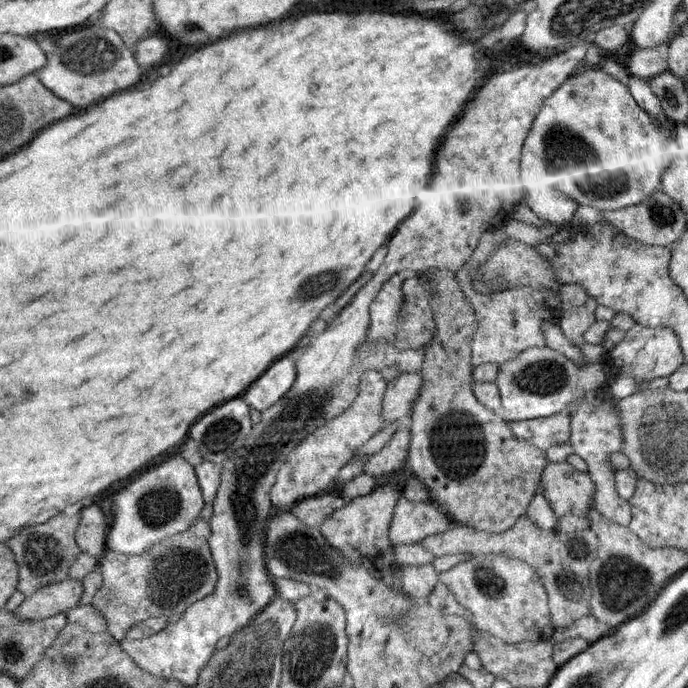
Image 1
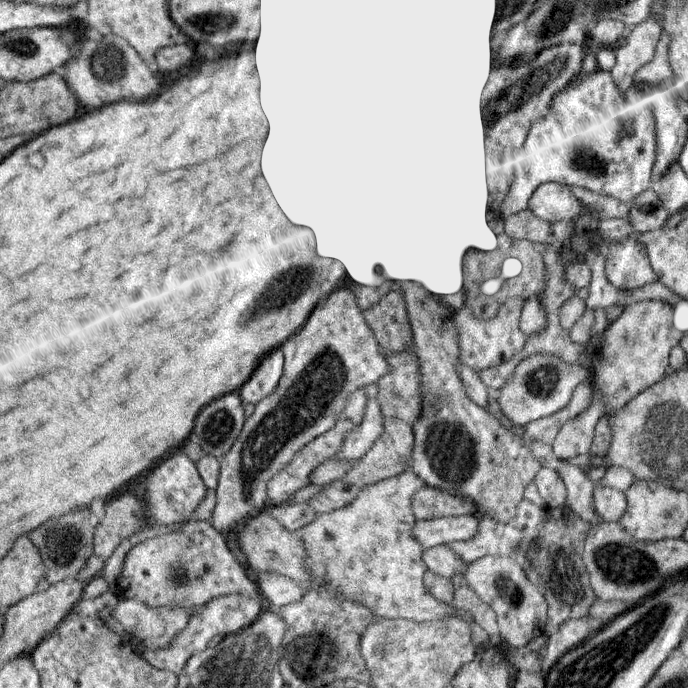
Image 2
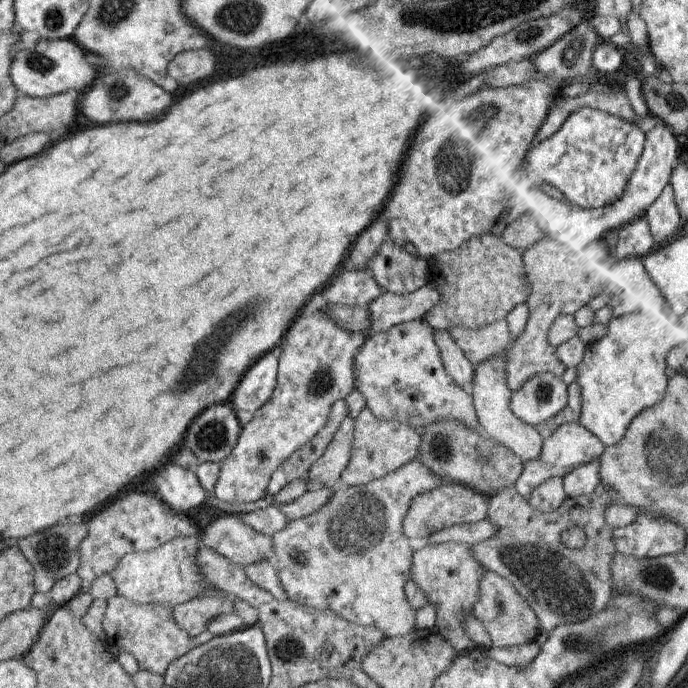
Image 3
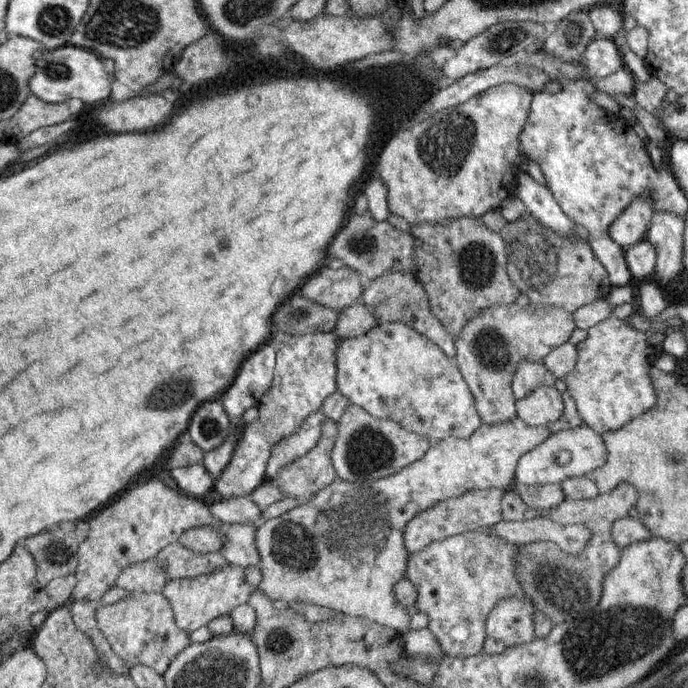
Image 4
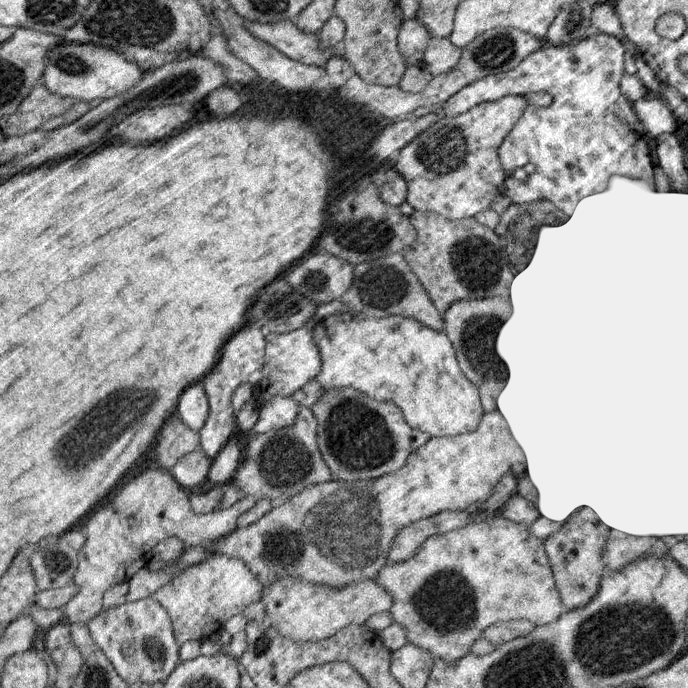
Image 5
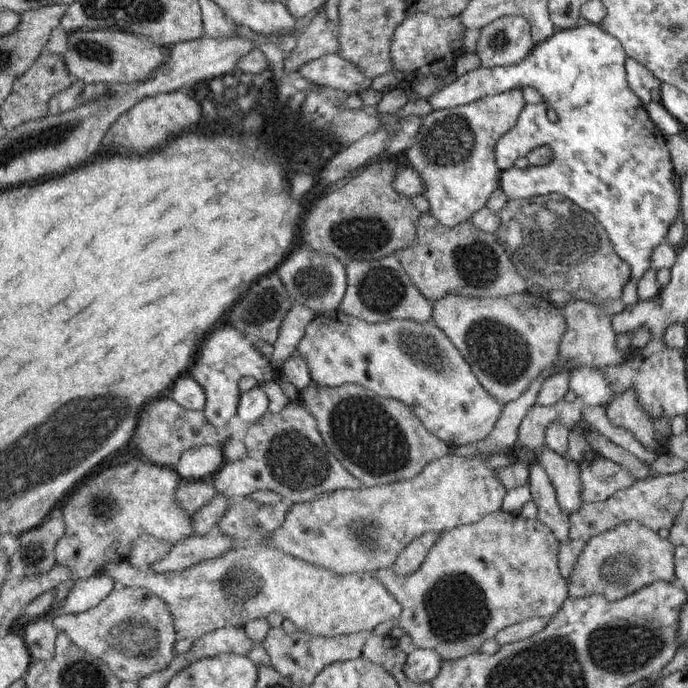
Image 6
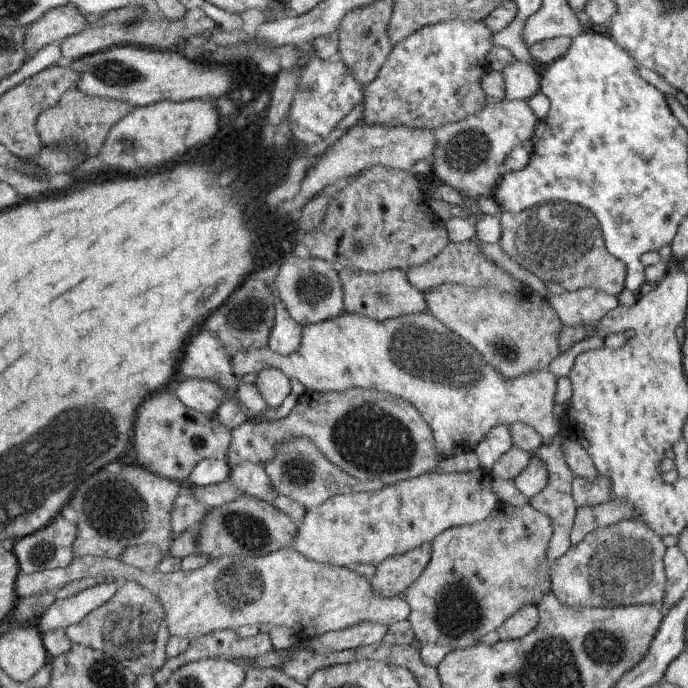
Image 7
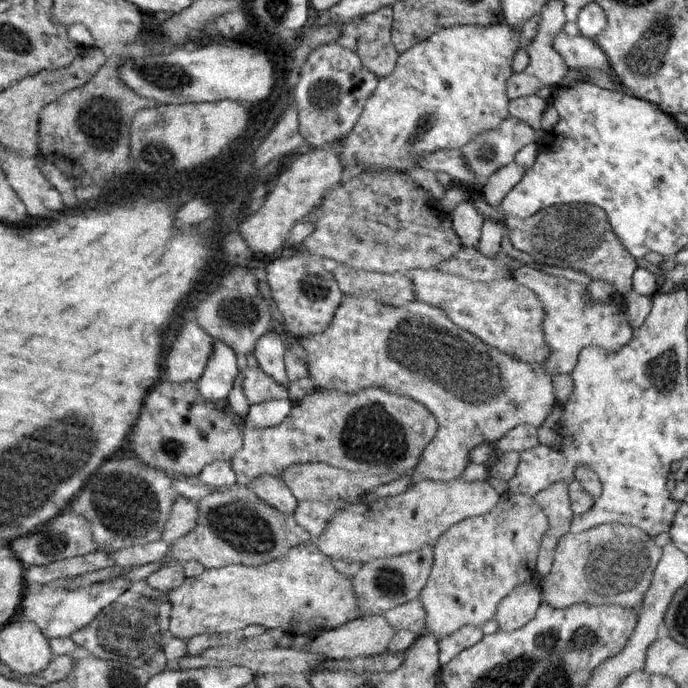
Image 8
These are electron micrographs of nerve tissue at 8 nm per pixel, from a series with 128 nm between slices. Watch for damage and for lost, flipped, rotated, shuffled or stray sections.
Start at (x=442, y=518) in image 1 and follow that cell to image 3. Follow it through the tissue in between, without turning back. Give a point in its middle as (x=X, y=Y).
(x=474, y=533)

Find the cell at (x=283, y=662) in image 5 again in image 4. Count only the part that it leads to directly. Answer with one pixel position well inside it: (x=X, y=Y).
(x=288, y=647)

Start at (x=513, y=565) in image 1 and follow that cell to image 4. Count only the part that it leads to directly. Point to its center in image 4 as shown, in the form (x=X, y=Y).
(x=512, y=623)

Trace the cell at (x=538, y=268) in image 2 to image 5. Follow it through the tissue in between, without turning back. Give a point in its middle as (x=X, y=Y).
(x=461, y=259)

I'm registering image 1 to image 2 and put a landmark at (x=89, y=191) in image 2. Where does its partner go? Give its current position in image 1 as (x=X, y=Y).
(x=89, y=192)

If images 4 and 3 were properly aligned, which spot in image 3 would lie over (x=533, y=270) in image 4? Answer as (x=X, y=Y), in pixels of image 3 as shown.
(x=534, y=270)

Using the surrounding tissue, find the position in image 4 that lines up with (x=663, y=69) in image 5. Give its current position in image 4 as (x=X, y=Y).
(x=663, y=71)

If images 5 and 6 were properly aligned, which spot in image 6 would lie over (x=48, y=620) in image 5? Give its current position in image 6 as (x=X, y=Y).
(x=24, y=611)

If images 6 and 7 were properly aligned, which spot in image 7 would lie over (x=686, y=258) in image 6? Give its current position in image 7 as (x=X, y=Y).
(x=676, y=257)

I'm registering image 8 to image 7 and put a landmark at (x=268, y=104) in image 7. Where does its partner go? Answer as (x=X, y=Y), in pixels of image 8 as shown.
(x=280, y=104)

